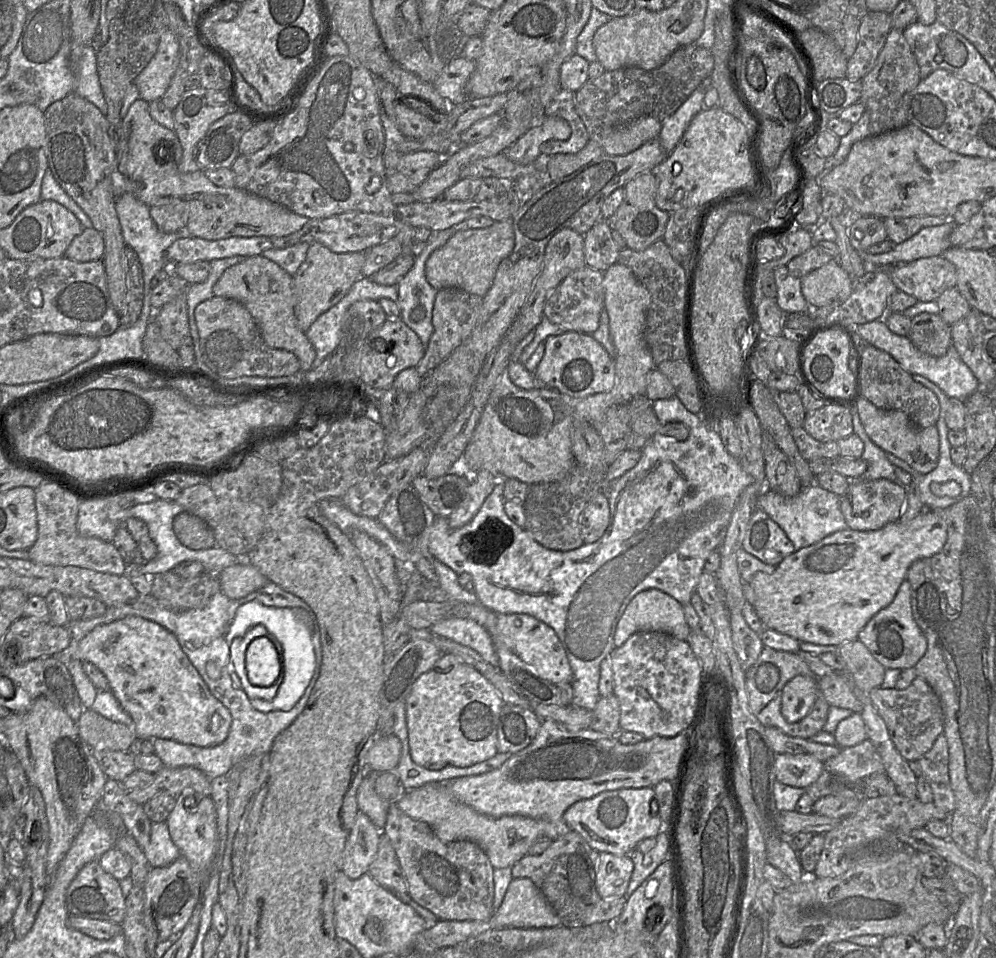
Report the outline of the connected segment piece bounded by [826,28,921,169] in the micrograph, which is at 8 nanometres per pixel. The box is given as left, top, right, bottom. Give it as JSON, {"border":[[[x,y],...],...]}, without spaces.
{"border":[[[891,28],[874,68],[861,79],[862,96],[858,102],[864,104],[865,112],[859,121],[852,125],[852,129],[841,138],[834,155],[826,158],[828,159],[828,169],[843,163],[855,142],[907,125],[908,117],[904,109],[903,96],[916,88],[920,81],[920,67],[904,37],[904,32]]]}

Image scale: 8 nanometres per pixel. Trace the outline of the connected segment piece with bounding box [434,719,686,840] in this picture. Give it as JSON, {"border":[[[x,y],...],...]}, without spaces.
{"border":[[[541,719],[540,729],[532,742],[511,755],[500,767],[476,776],[434,783],[446,783],[460,802],[486,816],[520,815],[544,821],[544,835],[555,840],[571,830],[563,814],[575,802],[604,791],[653,788],[662,780],[673,781],[686,744],[685,735],[655,736],[636,744],[622,744],[616,735],[591,728],[572,732],[551,719]]]}

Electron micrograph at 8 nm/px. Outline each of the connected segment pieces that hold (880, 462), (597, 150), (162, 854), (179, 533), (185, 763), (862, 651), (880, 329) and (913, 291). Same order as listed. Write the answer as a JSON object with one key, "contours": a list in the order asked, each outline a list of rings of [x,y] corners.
{"contours":[[[[856,405],[849,408],[852,415],[853,433],[856,434],[864,443],[864,450],[860,457],[867,462],[867,470],[860,477],[863,480],[887,479],[901,484],[897,481],[894,473],[895,466],[886,457],[886,452],[877,446],[867,435],[860,421]]],[[[589,140],[577,153],[557,153],[545,158],[545,167],[552,181],[559,180],[589,164],[604,154],[603,147],[594,140]]],[[[165,822],[152,823],[149,844],[142,850],[151,868],[166,867],[182,856]]],[[[188,511],[174,518],[173,530],[178,540],[188,548],[199,550],[216,545],[213,529],[203,519]]],[[[222,592],[215,594],[202,608],[183,611],[175,611],[162,606],[152,595],[139,596],[127,603],[131,604],[134,616],[156,622],[176,636],[183,652],[196,668],[211,694],[230,711],[232,717],[227,739],[213,747],[186,745],[163,738],[151,740],[154,753],[165,767],[193,767],[204,772],[210,779],[225,776],[230,768],[243,758],[268,754],[271,750],[270,740],[274,731],[280,729],[281,726],[287,726],[288,723],[293,723],[307,705],[320,674],[319,666],[315,666],[314,675],[304,694],[289,711],[263,713],[255,709],[250,699],[245,696],[238,678],[230,668],[230,646],[228,644],[230,626],[242,603],[244,601],[230,599]]],[[[861,641],[844,643],[838,648],[838,654],[845,662],[848,676],[857,688],[868,693],[881,685],[886,668]]],[[[874,320],[851,328],[867,344],[890,354],[906,372],[923,376],[933,382],[949,399],[966,400],[980,389],[977,378],[952,346],[944,356],[931,357],[920,352],[907,336],[900,336],[891,332],[884,320]]],[[[942,256],[920,258],[912,262],[893,265],[888,268],[868,268],[868,269],[884,269],[885,271],[888,271],[897,289],[915,297],[919,302],[937,301],[937,299],[944,293],[944,291],[956,287],[957,281],[956,268],[950,261],[943,258]]]]}

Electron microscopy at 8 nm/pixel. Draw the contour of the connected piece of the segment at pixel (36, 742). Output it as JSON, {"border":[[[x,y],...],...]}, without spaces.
{"border":[[[44,697],[37,698],[28,711],[2,718],[2,728],[7,748],[18,758],[30,783],[39,789],[45,802],[49,825],[46,872],[50,878],[70,849],[85,820],[100,804],[103,787],[108,778],[97,763],[93,749],[80,738],[77,723],[63,707]]]}

